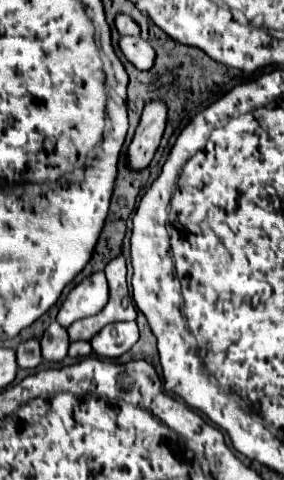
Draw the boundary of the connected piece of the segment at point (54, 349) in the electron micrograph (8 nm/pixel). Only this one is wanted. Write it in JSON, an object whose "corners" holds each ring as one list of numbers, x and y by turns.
{"corners":[[52,322,48,326,48,330,44,332,44,336,40,338,40,344,42,344,44,360,60,362,68,354,68,346,70,346,68,330,64,326,60,326,58,322]]}

